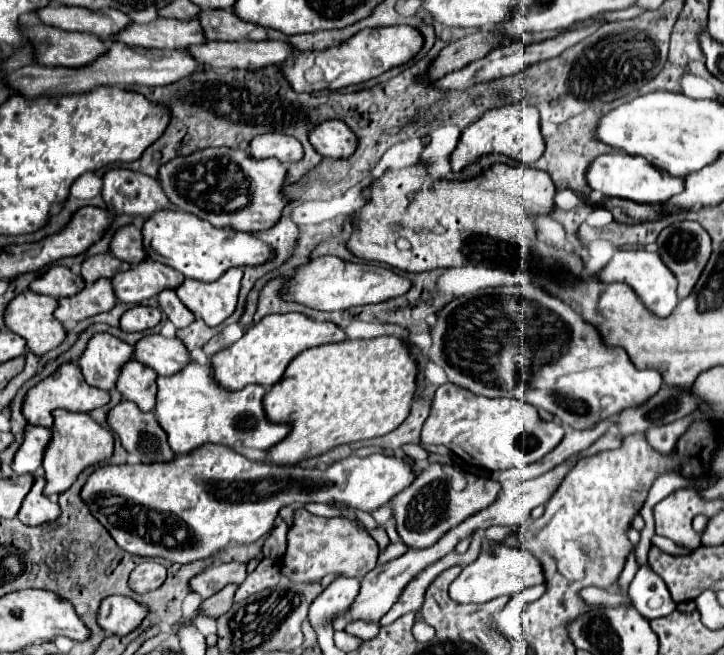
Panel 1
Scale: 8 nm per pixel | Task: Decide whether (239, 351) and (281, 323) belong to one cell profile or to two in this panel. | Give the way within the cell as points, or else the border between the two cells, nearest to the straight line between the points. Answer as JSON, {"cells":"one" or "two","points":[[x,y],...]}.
{"cells":"one","points":[[278,340]]}

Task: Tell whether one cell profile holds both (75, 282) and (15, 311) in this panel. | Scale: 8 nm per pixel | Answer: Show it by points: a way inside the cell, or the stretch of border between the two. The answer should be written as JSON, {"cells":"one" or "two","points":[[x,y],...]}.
{"cells":"two","points":[[29,289],[32,292],[38,294],[45,294],[51,296],[52,298],[58,299]]}

